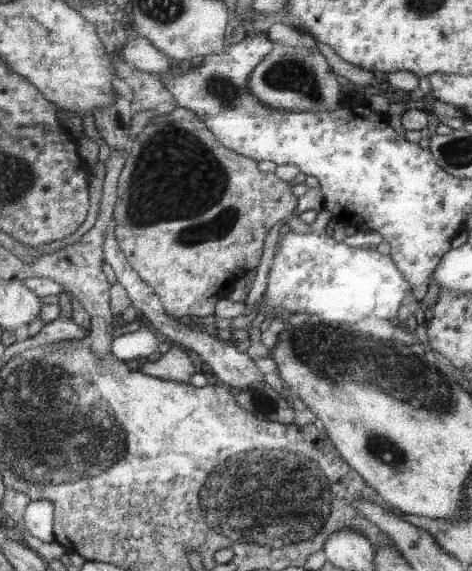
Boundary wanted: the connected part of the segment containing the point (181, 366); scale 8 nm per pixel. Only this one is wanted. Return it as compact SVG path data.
M170 343L170 347L163 355L154 362L145 362L139 365L141 374L148 374L150 377L161 378L181 383L188 383L191 376L195 374L195 367L187 354L185 348L175 343Z

